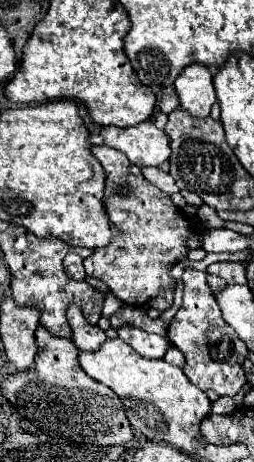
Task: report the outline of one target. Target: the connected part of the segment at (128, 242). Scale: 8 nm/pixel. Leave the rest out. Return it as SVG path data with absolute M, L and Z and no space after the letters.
M104 144L92 146L90 150L106 172L104 206L120 234L116 234L108 248L94 250L92 256L84 258L86 274L106 282L110 292L124 304L144 306L150 298L174 286L170 280L170 264L186 258L186 240L192 234L192 220L172 204L168 194L152 186L140 168L130 164L122 152Z

